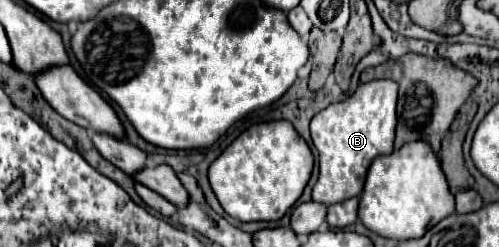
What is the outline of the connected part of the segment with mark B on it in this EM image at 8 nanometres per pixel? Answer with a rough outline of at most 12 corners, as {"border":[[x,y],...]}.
{"border":[[370,80],[320,110],[312,200],[360,196],[392,154],[398,84]]}

